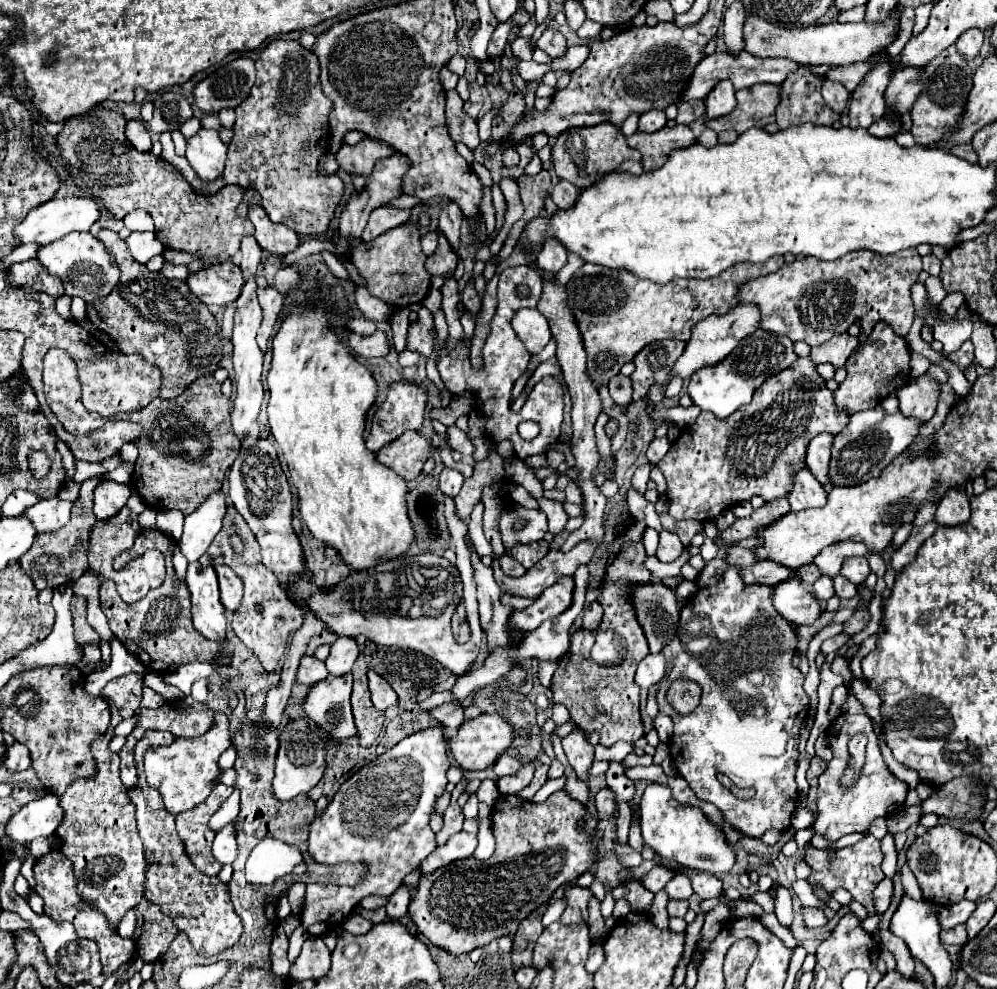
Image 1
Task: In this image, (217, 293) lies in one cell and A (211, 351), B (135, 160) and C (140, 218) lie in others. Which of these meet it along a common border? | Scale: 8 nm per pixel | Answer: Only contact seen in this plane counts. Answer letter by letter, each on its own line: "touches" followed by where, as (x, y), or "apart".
A: touches (195, 294)
B: touches (223, 259)
C: apart

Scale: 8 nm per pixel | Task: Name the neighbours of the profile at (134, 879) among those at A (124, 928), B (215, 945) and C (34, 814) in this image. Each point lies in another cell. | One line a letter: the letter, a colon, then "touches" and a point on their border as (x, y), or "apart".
A: touches (123, 916)
B: touches (141, 841)
C: touches (64, 815)

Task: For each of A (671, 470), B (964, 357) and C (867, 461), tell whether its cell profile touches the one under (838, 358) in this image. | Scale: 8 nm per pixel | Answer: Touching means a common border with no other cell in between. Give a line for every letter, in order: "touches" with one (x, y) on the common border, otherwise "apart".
A: touches (812, 360)
B: apart
C: apart

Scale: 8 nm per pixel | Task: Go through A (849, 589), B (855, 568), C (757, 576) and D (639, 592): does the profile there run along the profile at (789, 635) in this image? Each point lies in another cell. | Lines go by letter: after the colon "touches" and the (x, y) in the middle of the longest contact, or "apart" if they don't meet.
A: apart
B: apart
C: touches (752, 583)
D: touches (676, 631)

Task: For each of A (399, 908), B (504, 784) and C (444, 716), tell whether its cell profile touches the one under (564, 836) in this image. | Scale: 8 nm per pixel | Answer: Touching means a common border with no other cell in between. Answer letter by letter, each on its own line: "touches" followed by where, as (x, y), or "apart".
A: touches (409, 904)
B: touches (508, 794)
C: apart

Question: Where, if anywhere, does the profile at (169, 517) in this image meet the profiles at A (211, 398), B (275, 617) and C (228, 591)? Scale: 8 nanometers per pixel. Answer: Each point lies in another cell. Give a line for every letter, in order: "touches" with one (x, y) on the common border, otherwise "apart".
A: touches (172, 508)
B: apart
C: apart

